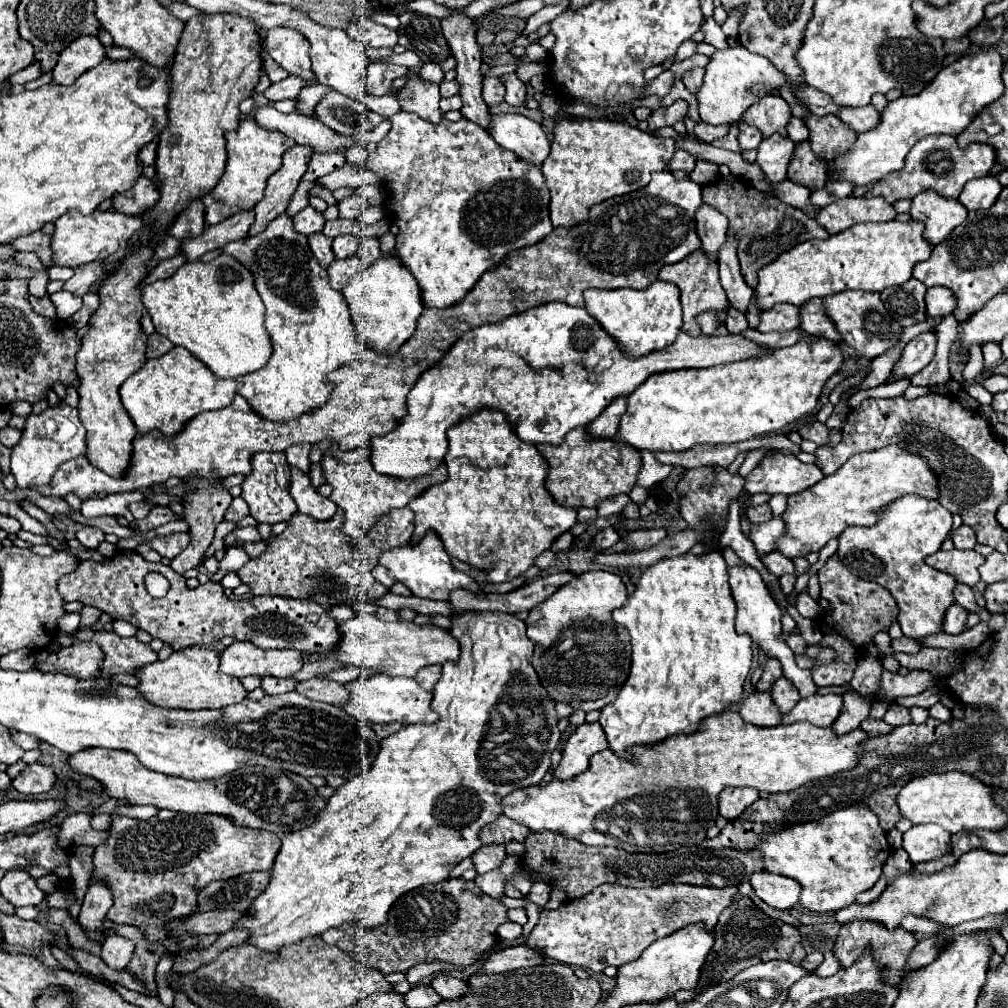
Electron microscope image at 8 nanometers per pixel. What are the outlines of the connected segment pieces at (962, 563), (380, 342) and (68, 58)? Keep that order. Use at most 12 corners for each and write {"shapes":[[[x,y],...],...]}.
{"shapes":[[[939,550],[925,562],[975,586],[985,562],[975,550]],[[397,252],[355,274],[343,296],[357,342],[397,354],[423,312]],[[97,36],[71,42],[51,84],[73,84],[107,58]]]}

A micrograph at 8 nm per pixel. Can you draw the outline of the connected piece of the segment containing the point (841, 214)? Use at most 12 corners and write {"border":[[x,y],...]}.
{"border":[[847,196],[825,206],[817,222],[839,234],[857,222],[889,222],[895,208]]}

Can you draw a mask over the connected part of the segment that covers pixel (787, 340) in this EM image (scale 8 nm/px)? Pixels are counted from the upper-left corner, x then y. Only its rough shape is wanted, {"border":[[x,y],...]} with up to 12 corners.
{"border":[[749,330],[743,336],[771,348],[783,348],[799,342],[805,332],[791,332],[761,334]]}

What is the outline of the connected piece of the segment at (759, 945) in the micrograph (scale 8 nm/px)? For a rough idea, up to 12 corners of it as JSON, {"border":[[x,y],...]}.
{"border":[[741,892],[721,912],[703,984],[781,958],[801,964],[795,926]]}

